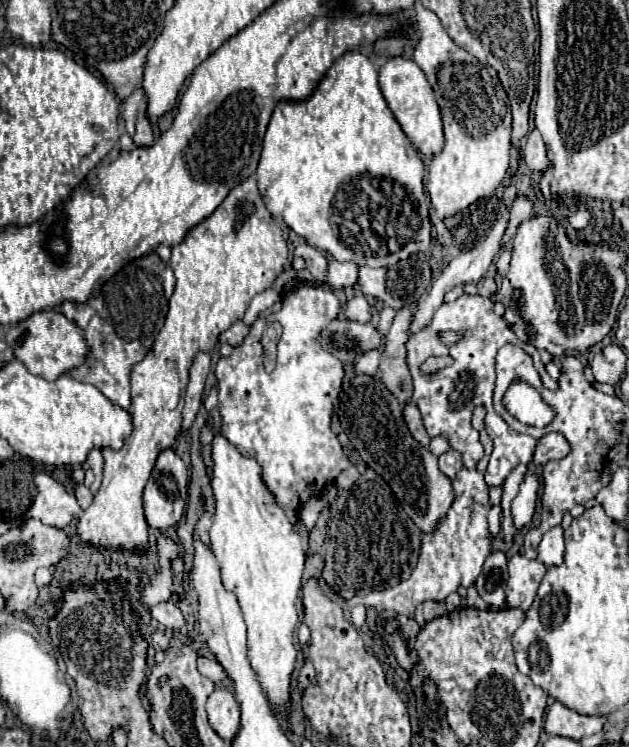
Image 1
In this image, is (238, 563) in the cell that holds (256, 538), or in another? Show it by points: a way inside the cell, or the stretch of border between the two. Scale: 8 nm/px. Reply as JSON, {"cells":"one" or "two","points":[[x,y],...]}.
{"cells":"one","points":[[246,550]]}

